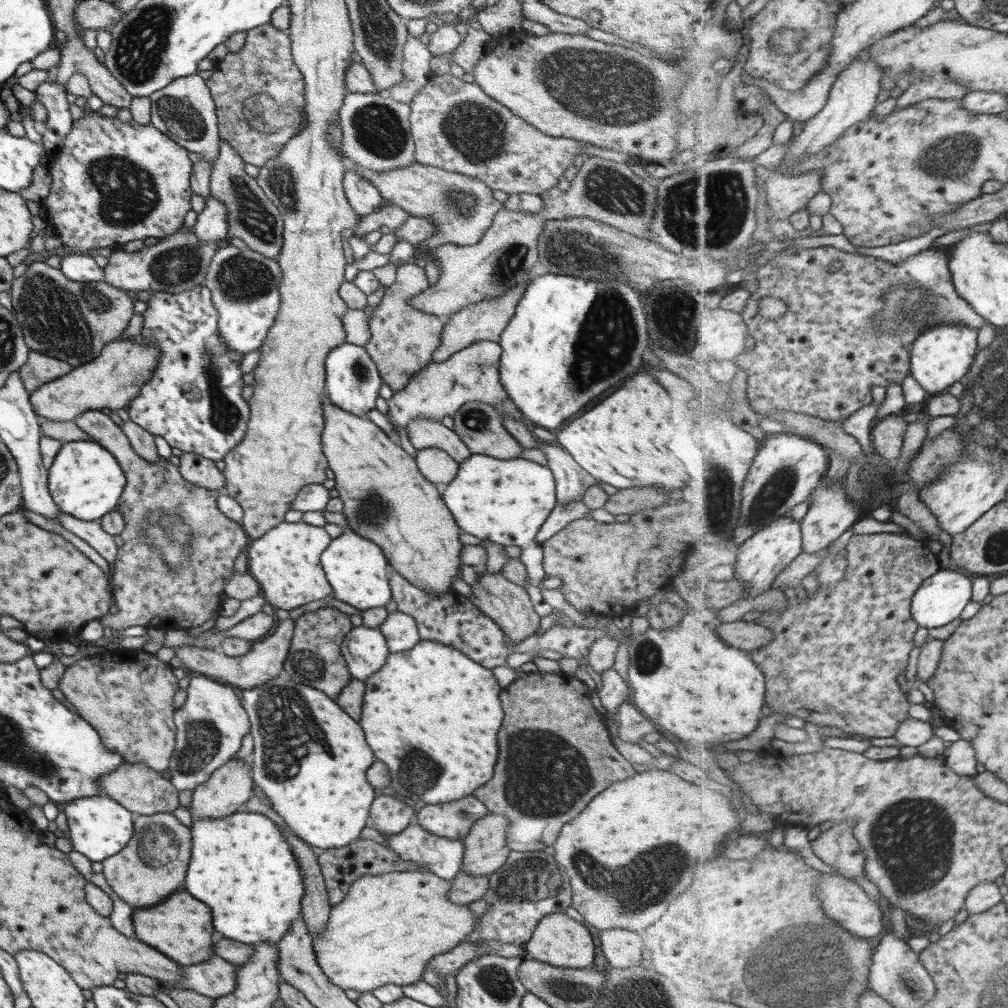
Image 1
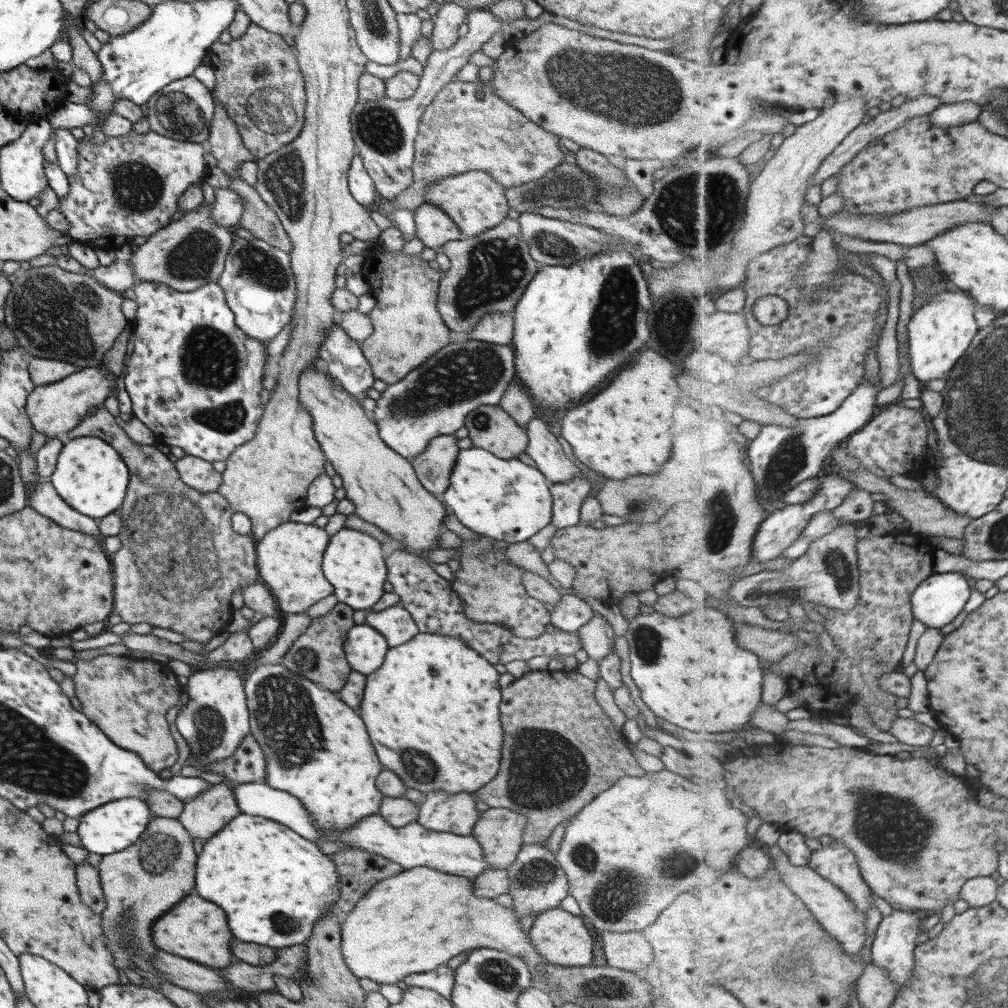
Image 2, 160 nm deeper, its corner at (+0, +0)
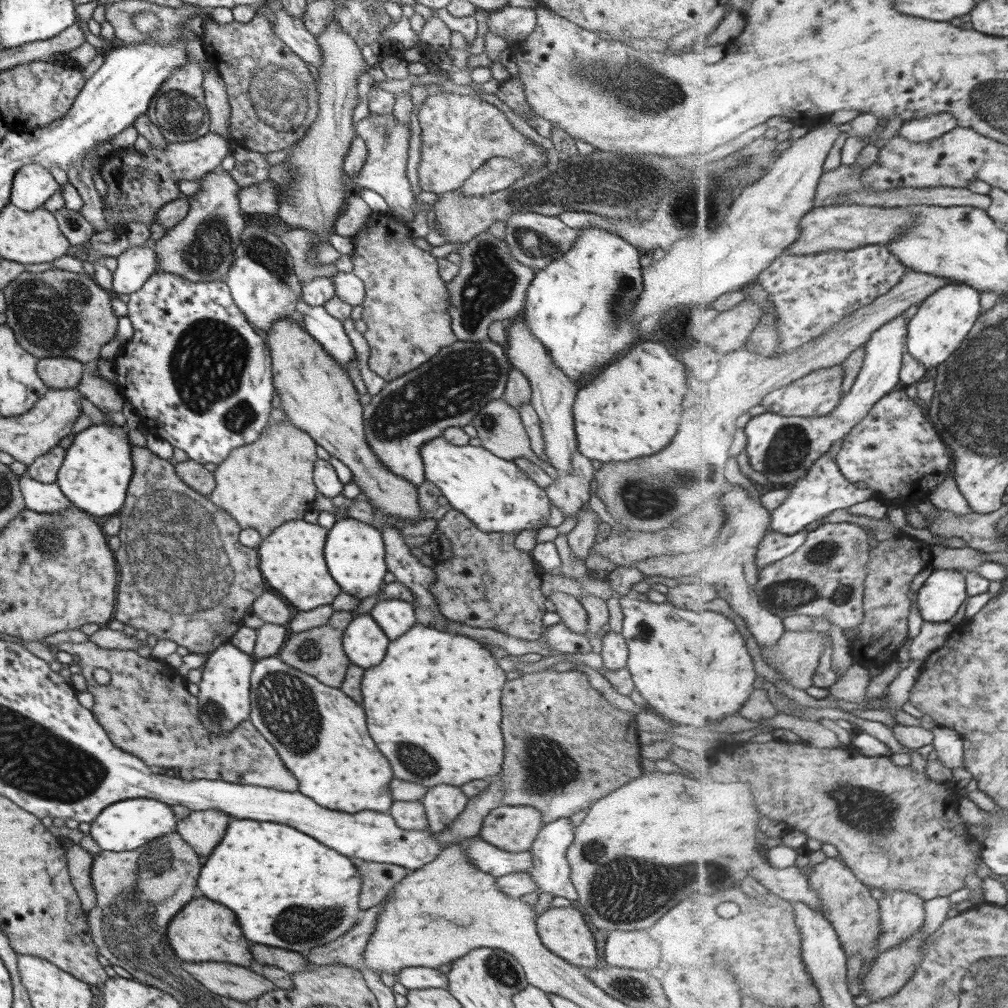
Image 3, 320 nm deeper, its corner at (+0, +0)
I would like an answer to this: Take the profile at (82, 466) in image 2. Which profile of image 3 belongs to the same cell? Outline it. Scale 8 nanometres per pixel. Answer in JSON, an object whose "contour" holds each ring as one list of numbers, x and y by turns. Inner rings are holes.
{"contour":[[125,400,121,414,125,417,124,425,91,424,74,435,69,447,64,450,63,463,54,482,71,505,93,517,109,516,118,512,132,477,133,464,129,456,127,431,137,428,140,417]]}

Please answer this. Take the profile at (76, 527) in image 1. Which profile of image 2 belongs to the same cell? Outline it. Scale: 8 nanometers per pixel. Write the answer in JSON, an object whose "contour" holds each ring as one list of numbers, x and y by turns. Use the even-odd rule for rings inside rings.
{"contour":[[44,480,34,488,28,490,27,507,45,518,52,520,55,524,69,530,81,531,83,534,92,536,99,544,103,545,103,536,98,531,97,520,79,514,73,510,53,488,53,485]]}

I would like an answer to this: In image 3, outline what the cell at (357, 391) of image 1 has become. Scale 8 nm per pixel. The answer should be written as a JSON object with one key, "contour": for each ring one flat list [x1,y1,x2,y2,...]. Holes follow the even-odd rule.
{"contour":[[301,294,296,300,296,314,303,318,303,328,342,369,355,360,355,352,343,331,342,322,332,318,322,306,307,305]]}

